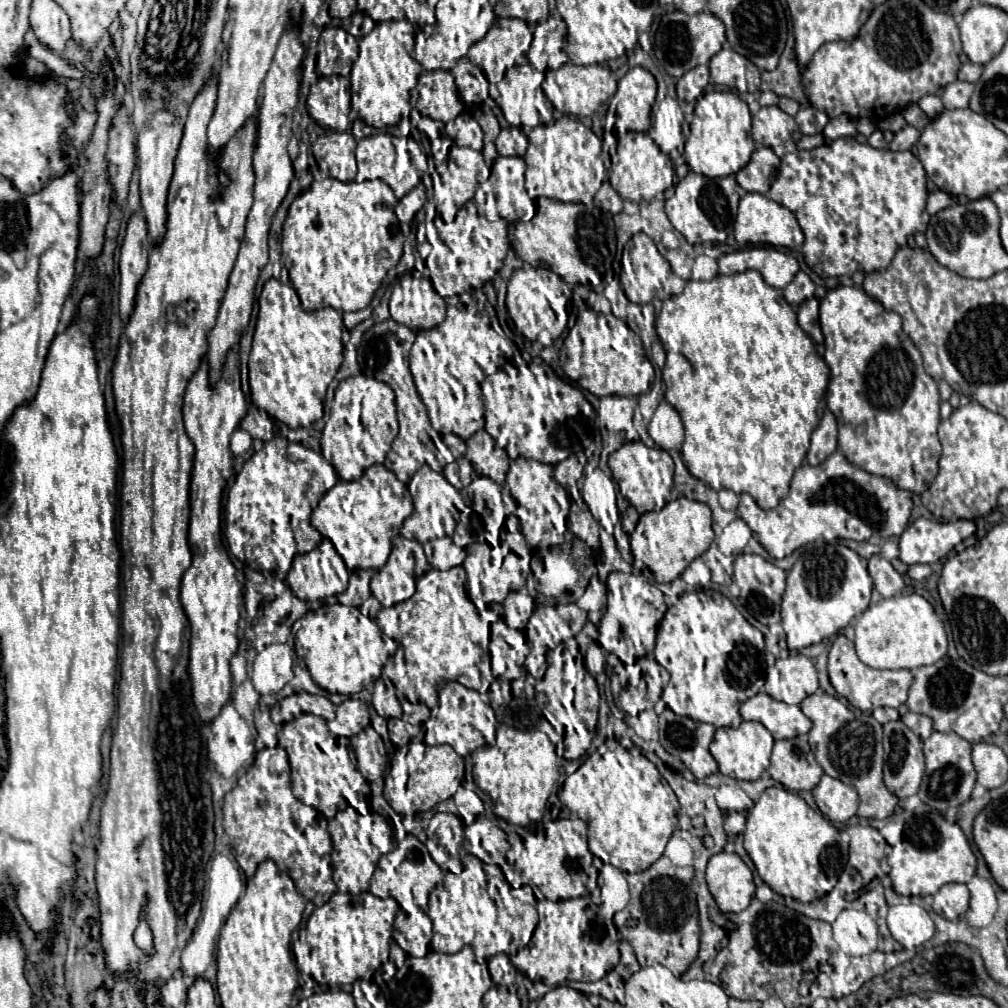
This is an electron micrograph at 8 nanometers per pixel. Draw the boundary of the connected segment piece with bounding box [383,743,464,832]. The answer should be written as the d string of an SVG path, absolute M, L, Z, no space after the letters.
M410 743L408 745L408 769L409 777L406 783L405 791L407 796L396 796L394 791L394 780L387 774L384 777L384 797L395 810L401 815L403 826L407 831L413 827L408 827L406 823L412 822L415 814L430 810L432 806L436 806L442 800L448 800L450 796L454 796L454 792L458 790L462 778L464 778L464 758L458 756L454 752L452 746L442 744L439 746L427 746L425 743Z

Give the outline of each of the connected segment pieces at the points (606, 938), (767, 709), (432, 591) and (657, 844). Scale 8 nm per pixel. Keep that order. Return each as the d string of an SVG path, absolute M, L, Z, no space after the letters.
M570 898L570 900L539 900L536 905L538 924L533 936L525 948L522 948L516 956L512 956L511 962L522 970L531 980L542 980L548 986L558 986L566 980L580 980L580 982L596 982L606 976L608 970L612 970L618 960L618 940L616 940L616 926L612 920L604 918L600 908L590 898Z
M760 692L754 698L748 698L744 706L740 706L740 714L744 720L762 722L774 740L794 738L798 734L808 734L812 722L802 714L800 706L790 706L786 702L778 702L772 696Z
M462 566L446 572L432 568L418 578L416 594L405 602L383 608L376 617L384 635L399 639L398 649L384 666L381 677L389 679L409 702L425 704L429 709L427 701L437 705L440 686L452 680L466 688L488 692L494 681L488 651L490 629L498 619L482 599L470 596Z
M608 739L596 752L590 754L584 764L566 778L558 797L566 807L561 808L559 818L584 820L588 824L588 847L592 854L605 864L622 868L624 872L642 872L652 866L652 862L664 854L666 842L678 824L676 794L660 776L658 768L643 755L633 755L616 739Z

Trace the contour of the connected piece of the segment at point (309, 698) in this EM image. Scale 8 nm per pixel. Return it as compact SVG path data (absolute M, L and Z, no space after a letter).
M308 692L298 694L298 706L308 714L322 716L324 720L332 720L334 718L334 708L336 708L328 698L314 696L314 694L308 694Z

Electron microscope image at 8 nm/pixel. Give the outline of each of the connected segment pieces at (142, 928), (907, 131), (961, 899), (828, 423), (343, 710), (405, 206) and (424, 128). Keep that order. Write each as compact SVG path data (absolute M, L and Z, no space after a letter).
M144 912L140 914L140 922L138 922L138 928L134 930L134 942L136 946L144 952L144 954L154 954L154 944L152 944L152 930L146 922L146 916Z
M904 126L898 134L894 134L894 140L890 142L890 150L892 152L900 152L900 150L912 150L916 146L920 138L920 130L914 126Z
M946 884L934 894L932 910L948 920L960 918L970 904L970 892L966 884Z
M824 410L824 416L818 424L818 428L812 432L812 444L808 450L808 464L818 466L828 458L838 446L838 425L834 414L830 410Z
M348 698L336 708L336 718L328 722L328 728L332 736L350 738L364 730L368 724L370 724L368 706L358 698Z
M418 184L410 194L406 194L404 198L398 201L394 212L398 218L398 223L400 226L400 232L404 236L408 236L412 230L412 224L416 212L424 206L426 202L426 192L424 192L424 186Z
M423 116L417 128L424 133L430 140L434 140L442 136L445 124L438 120L433 120L429 117Z

